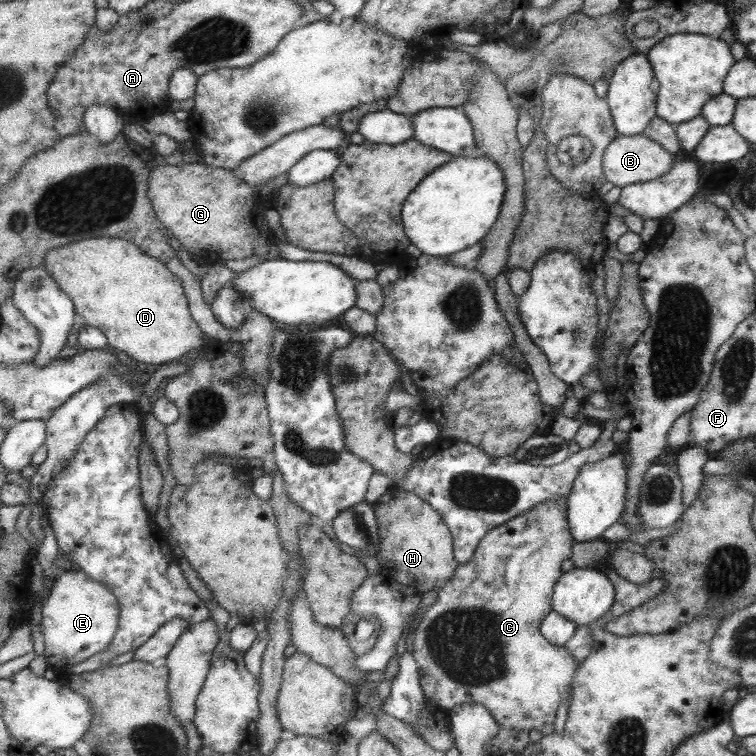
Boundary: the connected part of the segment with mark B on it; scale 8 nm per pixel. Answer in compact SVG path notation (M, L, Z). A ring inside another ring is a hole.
M617 134L614 141L607 146L606 152L603 153L602 173L613 186L621 188L637 182L654 181L656 178L663 177L664 174L670 172L676 162L677 160L673 158L670 151L659 146L654 140L646 138L646 136L625 137Z

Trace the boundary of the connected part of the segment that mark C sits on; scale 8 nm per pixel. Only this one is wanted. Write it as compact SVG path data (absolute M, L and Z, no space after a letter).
M566 498L549 500L540 502L530 511L519 513L517 517L510 518L502 525L495 529L491 529L486 533L482 540L478 543L478 549L474 552L474 557L466 564L458 564L455 573L451 575L450 581L445 583L445 587L437 591L437 598L429 608L422 614L421 621L413 632L412 657L418 665L418 673L421 677L419 686L426 696L426 699L434 700L439 706L451 709L455 706L463 704L482 704L490 711L491 716L502 728L512 728L513 730L539 730L543 724L551 724L555 720L555 712L557 706L567 700L571 696L571 679L574 678L575 670L578 670L578 665L581 663L577 659L568 654L565 647L555 646L554 643L547 642L543 638L540 631L542 621L549 615L551 610L551 588L554 588L555 583L561 577L561 562L569 559L569 554L573 550L574 538L571 538L570 532L567 532L568 522L565 522L565 501Z

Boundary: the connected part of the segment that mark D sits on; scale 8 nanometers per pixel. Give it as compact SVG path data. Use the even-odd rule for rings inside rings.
M89 237L47 250L43 265L52 276L52 279L58 284L57 288L71 299L71 302L74 304L74 311L83 319L83 324L98 328L103 333L103 336L105 336L108 346L117 351L125 352L125 354L137 362L143 362L143 364L165 364L179 361L181 356L187 353L191 355L192 351L197 350L196 348L205 343L205 340L202 340L202 330L194 319L191 318L189 303L185 293L183 293L179 278L167 270L159 259L151 258L150 255L139 250L135 243L115 237Z

